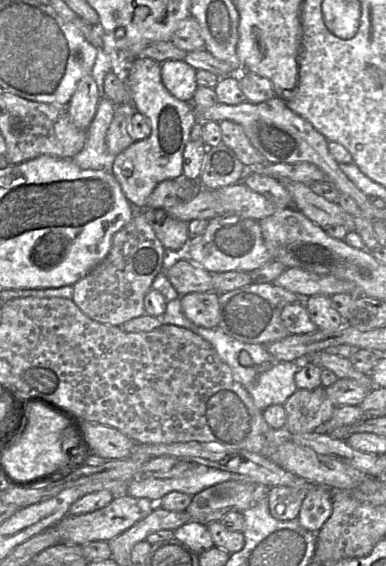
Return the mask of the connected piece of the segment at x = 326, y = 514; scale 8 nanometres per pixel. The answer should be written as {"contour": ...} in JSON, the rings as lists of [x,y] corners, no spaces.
{"contour":[[[311,485],[297,518],[303,528],[318,532],[331,516],[332,510],[330,489],[325,486]]]}

